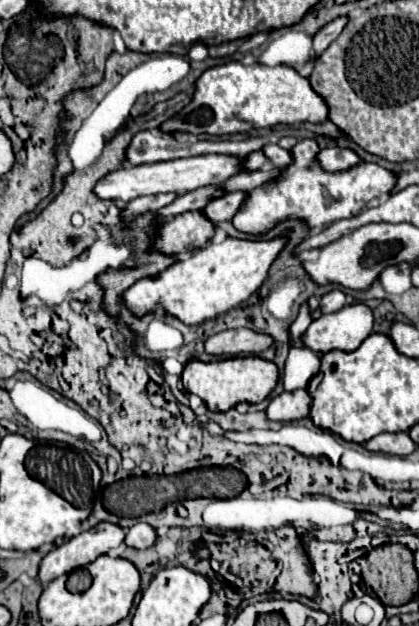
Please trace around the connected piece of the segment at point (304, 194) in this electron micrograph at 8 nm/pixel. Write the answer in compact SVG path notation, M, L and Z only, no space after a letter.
M300 140L292 148L294 164L284 168L284 174L278 180L248 192L246 204L232 218L234 226L242 232L264 234L284 218L304 218L310 228L320 228L328 222L358 214L368 200L390 194L398 182L398 176L394 172L368 162L362 162L344 172L324 172L314 160L318 150L320 148L314 140Z

